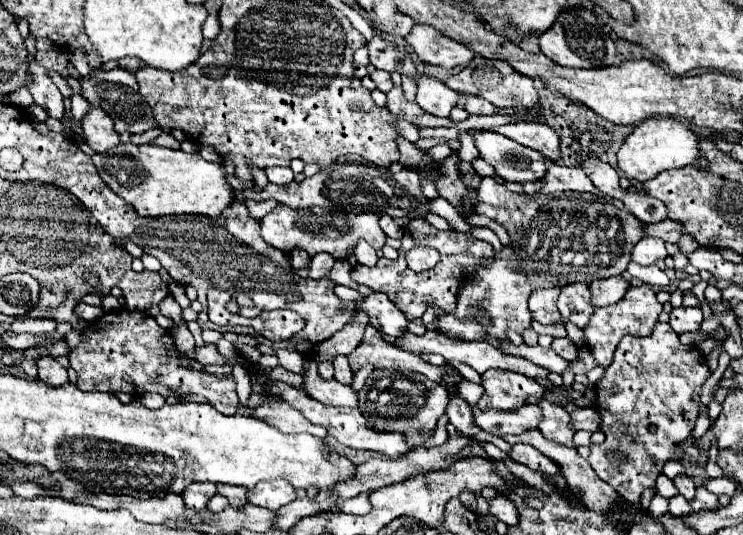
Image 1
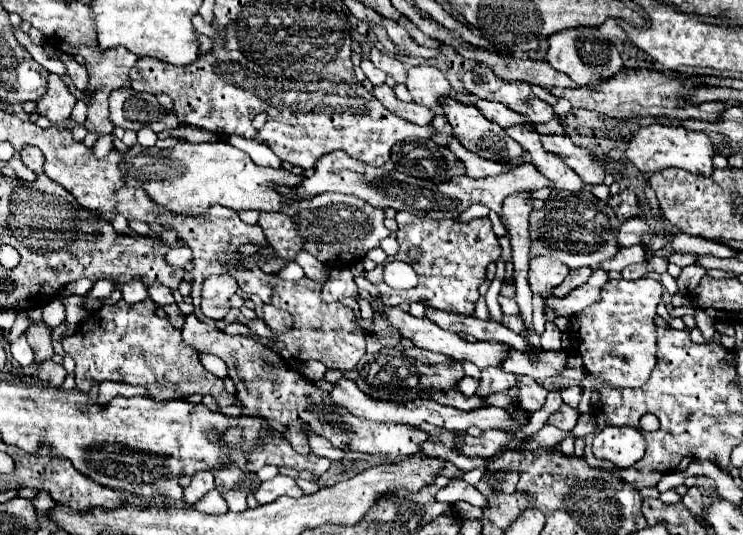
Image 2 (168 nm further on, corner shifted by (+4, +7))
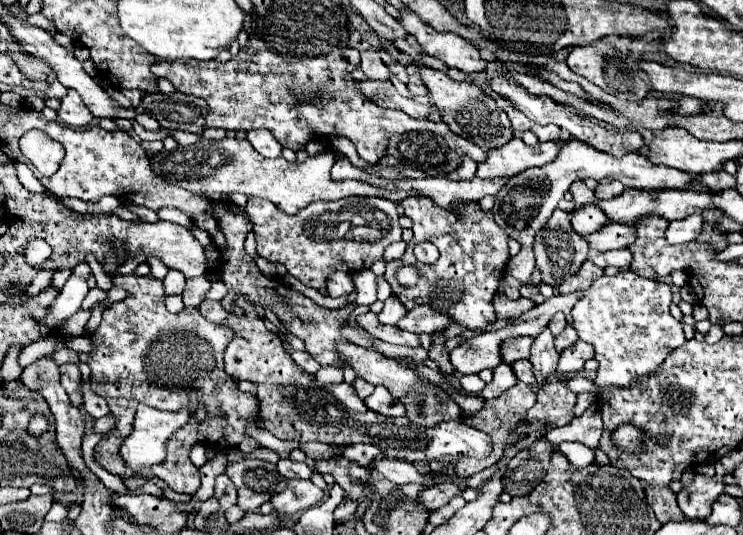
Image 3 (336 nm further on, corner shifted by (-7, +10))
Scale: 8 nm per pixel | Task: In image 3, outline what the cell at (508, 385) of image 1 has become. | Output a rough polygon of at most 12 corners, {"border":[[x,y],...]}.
{"border":[[500,363],[494,379],[482,389],[484,399],[500,397],[514,387],[512,367]]}

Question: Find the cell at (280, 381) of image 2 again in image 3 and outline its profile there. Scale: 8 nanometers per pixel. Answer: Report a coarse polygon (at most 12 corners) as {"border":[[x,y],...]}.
{"border":[[262,317],[226,323],[226,373],[252,381],[278,439],[372,443],[388,457],[486,459],[462,421],[372,413],[348,383],[318,385]]}

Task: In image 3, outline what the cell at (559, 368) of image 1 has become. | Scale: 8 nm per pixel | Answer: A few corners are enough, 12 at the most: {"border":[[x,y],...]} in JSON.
{"border":[[416,305],[396,327],[440,333],[452,319],[428,305]]}

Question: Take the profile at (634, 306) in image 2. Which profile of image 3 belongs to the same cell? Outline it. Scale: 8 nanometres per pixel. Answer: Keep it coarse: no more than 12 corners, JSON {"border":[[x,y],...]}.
{"border":[[598,277],[572,309],[594,395],[648,377],[686,337],[672,289]]}

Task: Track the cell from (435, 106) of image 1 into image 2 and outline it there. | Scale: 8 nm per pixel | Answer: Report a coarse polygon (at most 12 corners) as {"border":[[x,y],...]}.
{"border":[[413,66],[405,82],[413,102],[439,108],[451,86],[441,70]]}

